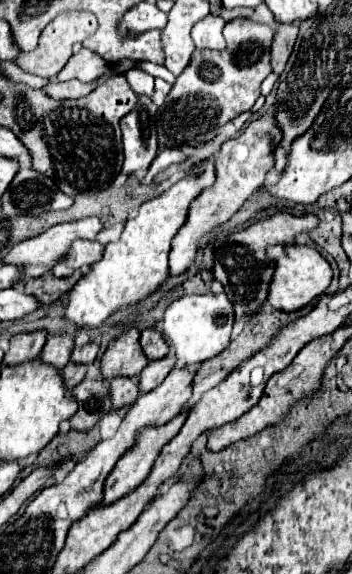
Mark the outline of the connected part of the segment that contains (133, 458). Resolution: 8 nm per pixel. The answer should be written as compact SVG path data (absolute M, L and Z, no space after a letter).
M188 408L188 410L182 410L182 412L180 412L178 416L174 416L168 424L154 426L154 428L142 428L142 430L136 434L134 446L132 446L128 452L124 452L124 456L116 462L114 470L110 472L110 476L108 476L108 480L106 480L106 486L104 486L104 502L102 502L102 504L112 504L112 502L116 502L118 498L122 498L124 494L128 494L132 488L136 488L136 486L148 476L148 472L152 470L152 464L154 464L154 460L156 460L156 454L160 454L160 448L162 448L168 440L172 440L172 436L182 428L182 424L184 424L184 420L186 420L188 414L190 414L190 408Z

